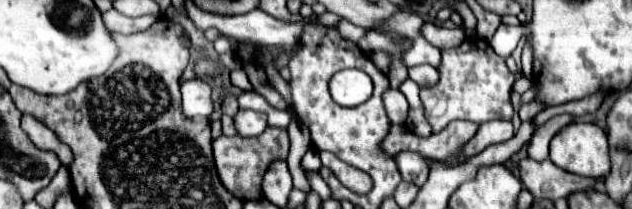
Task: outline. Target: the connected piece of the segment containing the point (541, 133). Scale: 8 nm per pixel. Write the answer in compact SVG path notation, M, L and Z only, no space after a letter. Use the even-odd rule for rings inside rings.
M560 114L560 116L554 116L550 118L548 122L544 122L542 126L536 128L534 136L530 138L528 146L526 146L526 152L528 152L528 158L534 158L534 160L546 160L548 158L548 144L550 140L554 138L554 134L564 128L566 124L572 122L572 116L570 114Z

